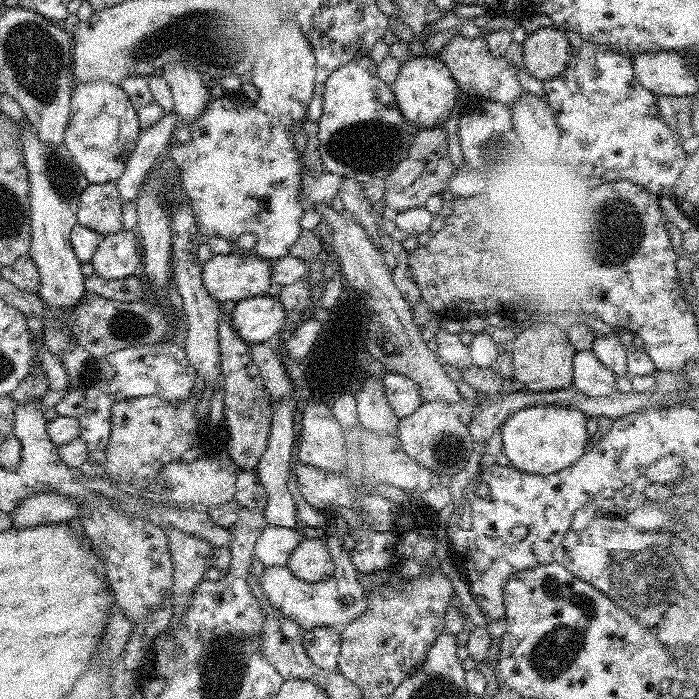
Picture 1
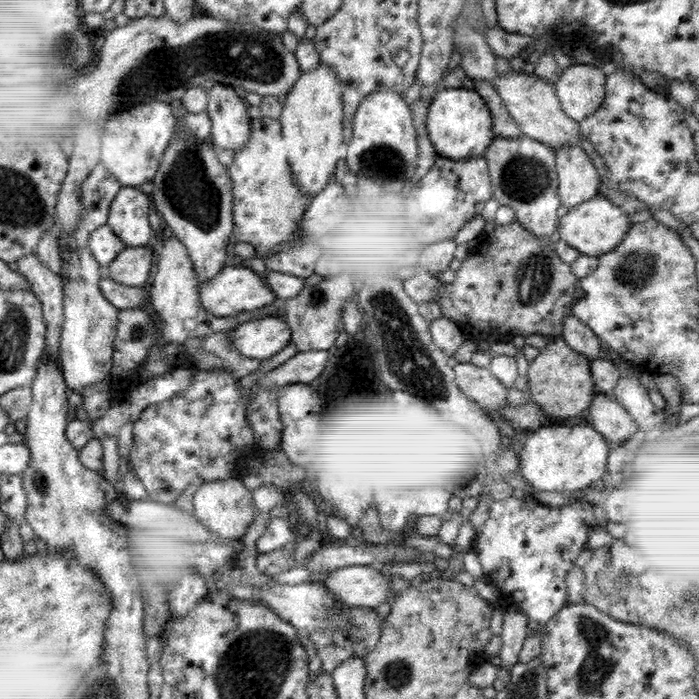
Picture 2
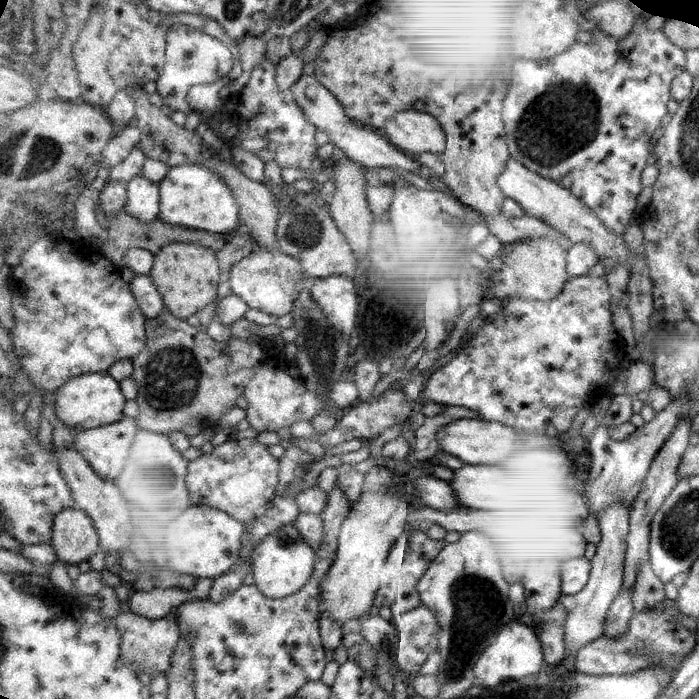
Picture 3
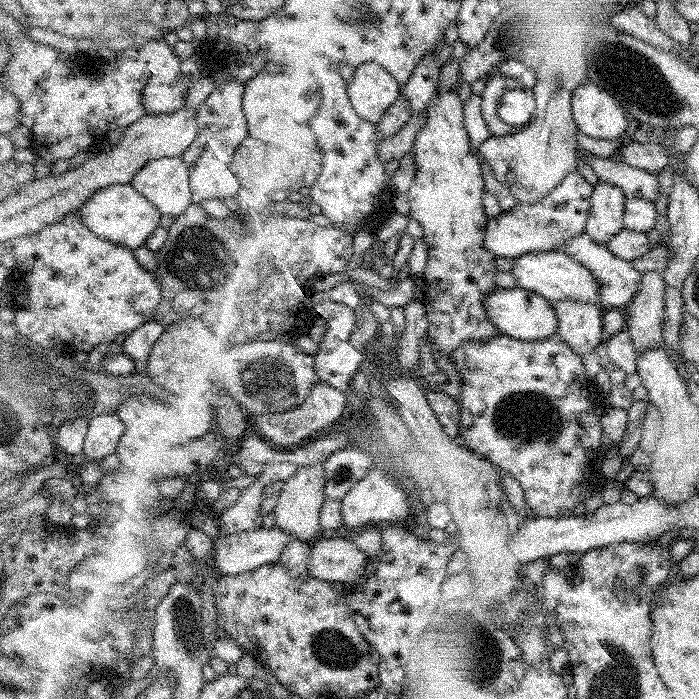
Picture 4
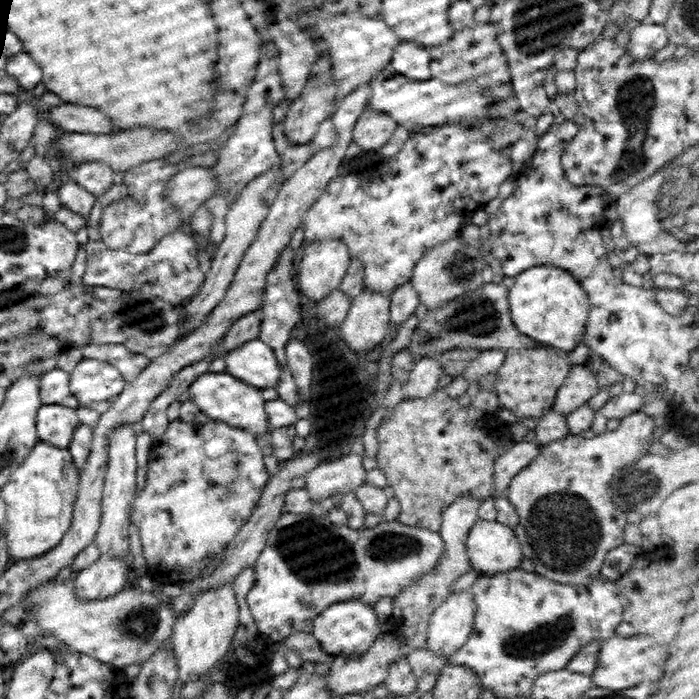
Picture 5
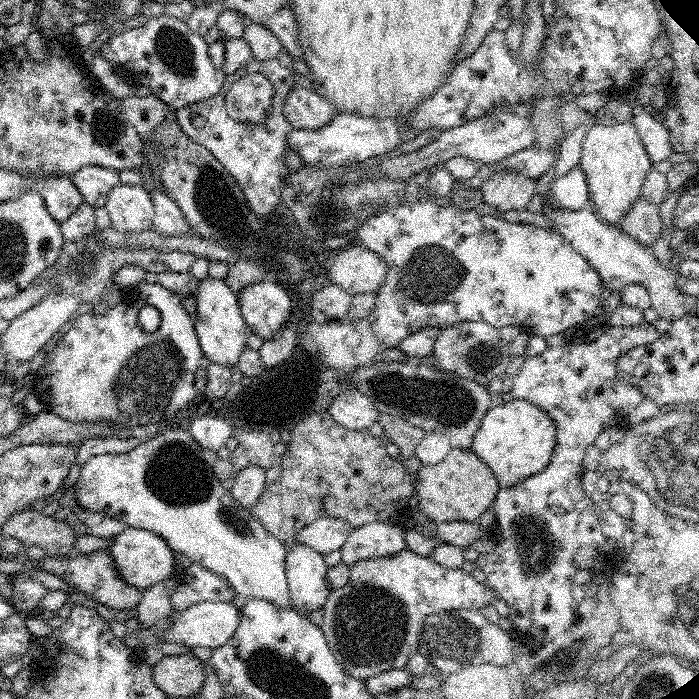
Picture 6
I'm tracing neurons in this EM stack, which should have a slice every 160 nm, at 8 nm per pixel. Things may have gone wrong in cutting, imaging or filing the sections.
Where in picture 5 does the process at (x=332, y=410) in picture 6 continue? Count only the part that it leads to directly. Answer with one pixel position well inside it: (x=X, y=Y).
(x=422, y=379)

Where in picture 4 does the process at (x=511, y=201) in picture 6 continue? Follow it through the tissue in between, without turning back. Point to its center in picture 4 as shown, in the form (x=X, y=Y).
(x=341, y=560)

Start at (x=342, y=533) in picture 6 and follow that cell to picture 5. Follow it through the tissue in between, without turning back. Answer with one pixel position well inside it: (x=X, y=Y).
(x=412, y=606)

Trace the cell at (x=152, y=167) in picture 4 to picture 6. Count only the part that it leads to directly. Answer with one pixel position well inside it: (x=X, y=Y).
(x=208, y=622)

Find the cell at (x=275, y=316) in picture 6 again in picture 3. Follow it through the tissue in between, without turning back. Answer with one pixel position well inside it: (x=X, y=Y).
(x=478, y=441)

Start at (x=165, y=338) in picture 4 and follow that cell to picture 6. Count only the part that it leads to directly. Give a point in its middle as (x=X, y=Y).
(x=461, y=485)

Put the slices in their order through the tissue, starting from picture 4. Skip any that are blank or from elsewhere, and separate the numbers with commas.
4, 3, 2, 1, 5, 6

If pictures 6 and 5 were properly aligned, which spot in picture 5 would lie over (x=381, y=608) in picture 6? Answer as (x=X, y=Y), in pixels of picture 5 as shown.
(x=558, y=513)

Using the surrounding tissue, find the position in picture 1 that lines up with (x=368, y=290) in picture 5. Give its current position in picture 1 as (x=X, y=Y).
(x=365, y=414)

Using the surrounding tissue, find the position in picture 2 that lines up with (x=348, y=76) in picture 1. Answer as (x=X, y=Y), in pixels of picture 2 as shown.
(x=384, y=96)

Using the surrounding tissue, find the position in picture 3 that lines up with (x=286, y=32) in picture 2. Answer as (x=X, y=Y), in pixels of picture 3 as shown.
(x=336, y=687)

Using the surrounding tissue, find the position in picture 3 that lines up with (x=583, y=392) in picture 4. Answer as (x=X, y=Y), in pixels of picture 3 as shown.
(x=591, y=393)

